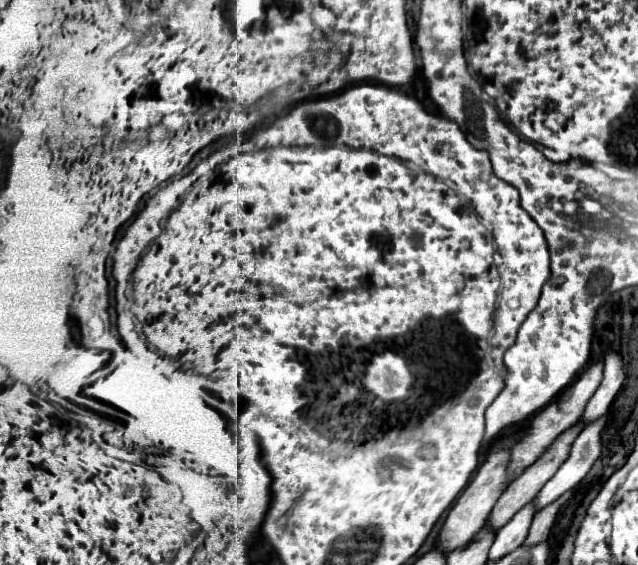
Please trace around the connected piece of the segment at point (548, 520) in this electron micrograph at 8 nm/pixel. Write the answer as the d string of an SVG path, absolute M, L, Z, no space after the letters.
M566 492L566 494L560 496L556 502L548 504L546 508L542 508L542 510L534 516L532 526L530 526L530 530L528 530L528 536L526 536L526 540L524 540L524 546L534 546L534 544L540 544L540 542L544 542L544 540L550 538L550 530L552 530L552 526L554 526L554 522L556 522L556 516L558 516L560 508L562 508L570 498L572 498L572 492Z

